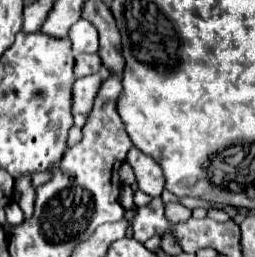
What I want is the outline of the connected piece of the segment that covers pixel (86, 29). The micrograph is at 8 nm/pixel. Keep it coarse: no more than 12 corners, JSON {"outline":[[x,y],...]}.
{"outline":[[86,19],[70,29],[74,53],[96,53],[98,31]]}

